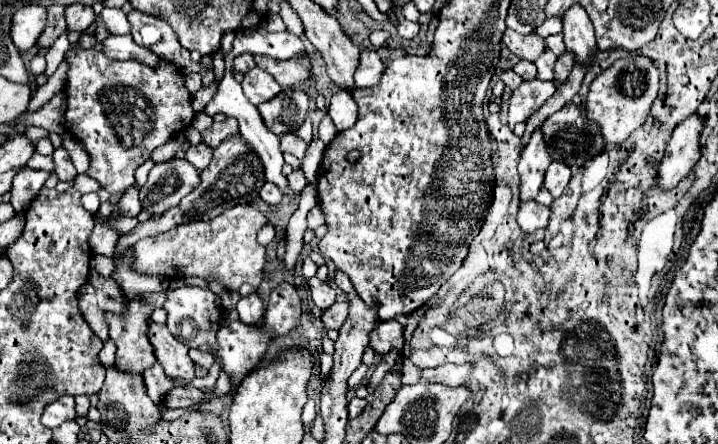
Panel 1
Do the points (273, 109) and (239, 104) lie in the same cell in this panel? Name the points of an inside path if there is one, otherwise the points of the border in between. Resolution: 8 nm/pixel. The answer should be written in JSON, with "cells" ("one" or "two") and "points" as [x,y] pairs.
{"cells":"two","points":[[258,107],[258,110],[260,111],[262,118],[264,119],[264,124],[266,124],[268,130],[276,134],[276,136],[280,137]]}

